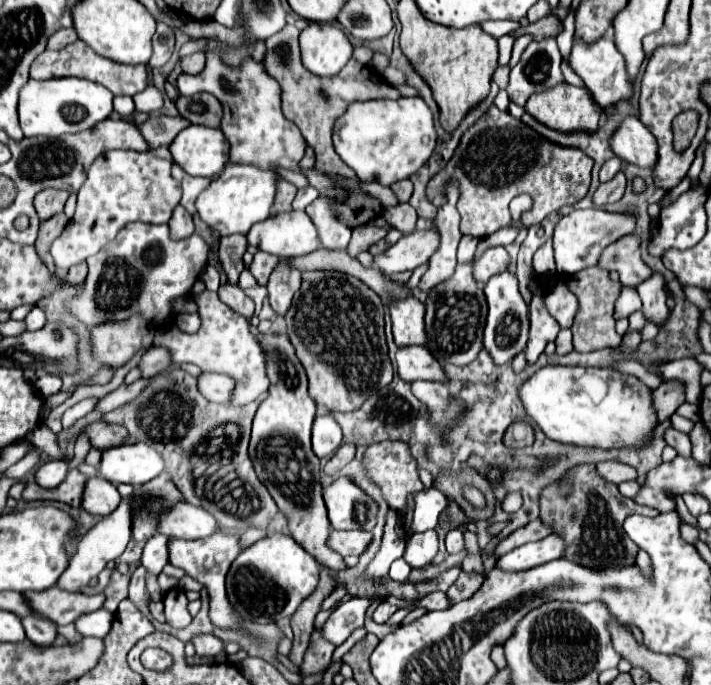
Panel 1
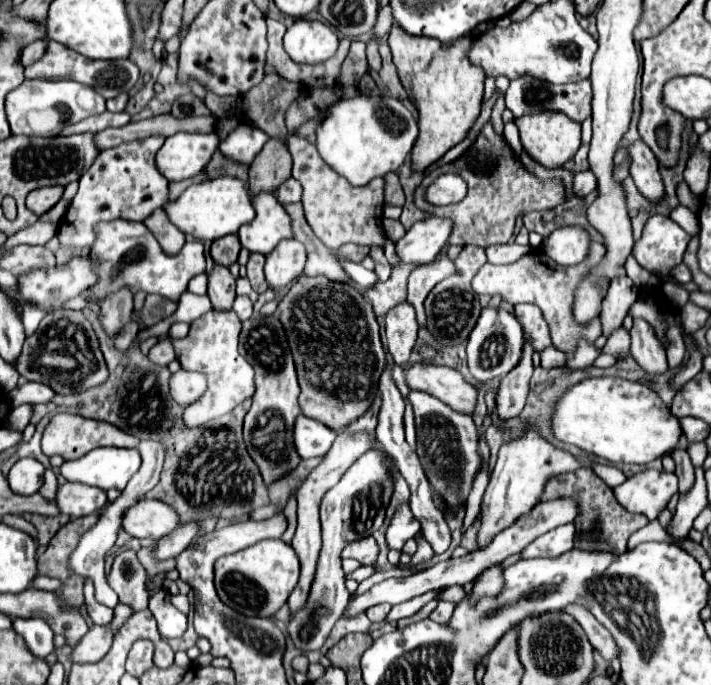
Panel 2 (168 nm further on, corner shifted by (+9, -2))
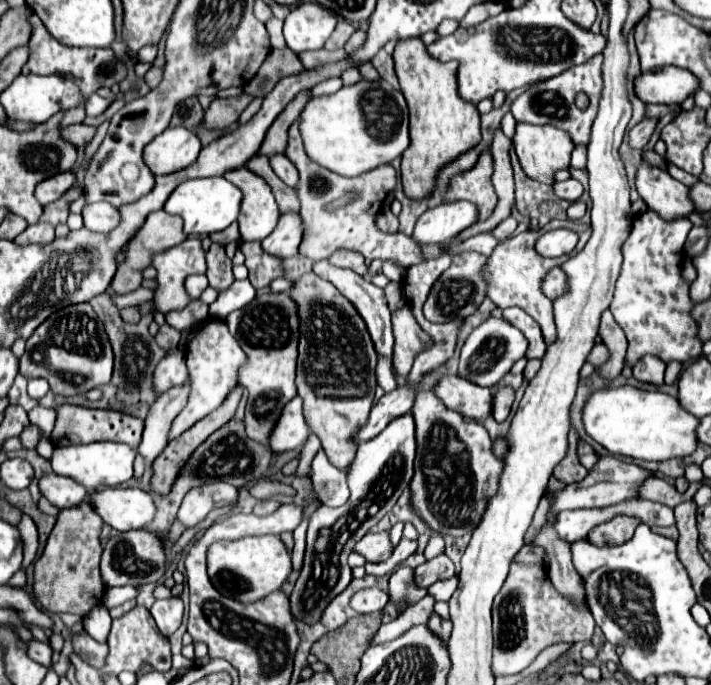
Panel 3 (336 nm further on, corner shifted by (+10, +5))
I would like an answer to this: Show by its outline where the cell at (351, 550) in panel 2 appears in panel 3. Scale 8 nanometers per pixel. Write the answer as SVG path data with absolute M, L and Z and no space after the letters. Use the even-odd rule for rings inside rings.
M366 533L356 545L354 551L358 555L362 555L366 561L378 563L378 561L386 561L392 553L392 545L388 539L388 533Z

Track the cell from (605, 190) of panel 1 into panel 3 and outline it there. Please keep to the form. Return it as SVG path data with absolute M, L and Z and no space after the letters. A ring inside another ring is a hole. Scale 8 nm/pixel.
M648 117L648 119L642 119L636 127L632 127L632 129L628 131L630 147L634 147L634 149L644 149L644 145L648 143L648 139L650 139L656 123L658 123L658 119L650 119L650 117Z

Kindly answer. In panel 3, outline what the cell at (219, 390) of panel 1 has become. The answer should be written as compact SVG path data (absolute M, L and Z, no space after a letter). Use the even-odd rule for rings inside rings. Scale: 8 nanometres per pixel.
M174 351L168 353L160 363L154 373L154 387L158 393L164 393L176 385L184 385L190 379L188 369L186 369L186 359L184 351Z

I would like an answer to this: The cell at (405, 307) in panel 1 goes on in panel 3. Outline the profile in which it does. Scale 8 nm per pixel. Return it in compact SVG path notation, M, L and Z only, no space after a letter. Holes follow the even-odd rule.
M408 305L392 313L392 329L394 329L394 339L396 339L394 359L392 359L394 369L400 375L408 375L414 361L414 353L430 345L430 337L422 333Z

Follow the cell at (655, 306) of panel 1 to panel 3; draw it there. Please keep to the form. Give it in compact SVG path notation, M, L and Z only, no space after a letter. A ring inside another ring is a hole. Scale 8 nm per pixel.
M644 355L634 365L634 377L638 381L644 381L644 383L662 385L664 383L664 369L666 369L664 361L660 361L654 355Z

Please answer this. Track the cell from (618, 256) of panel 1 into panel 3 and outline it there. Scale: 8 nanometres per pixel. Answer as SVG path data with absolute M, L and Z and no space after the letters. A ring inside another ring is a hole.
M606 309L602 313L598 335L602 337L602 341L610 349L610 361L600 367L600 373L604 377L616 377L622 371L622 367L624 367L624 357L626 357L628 341L626 341L626 335L622 333L622 329L618 327L618 323L614 321L610 309Z

